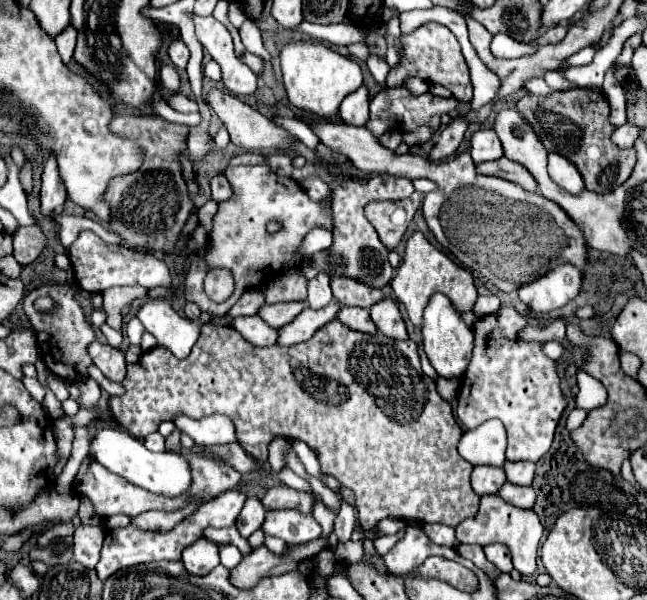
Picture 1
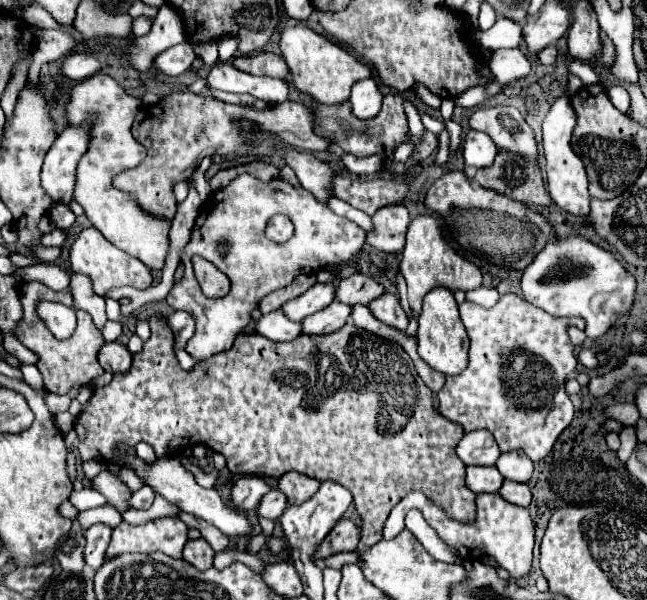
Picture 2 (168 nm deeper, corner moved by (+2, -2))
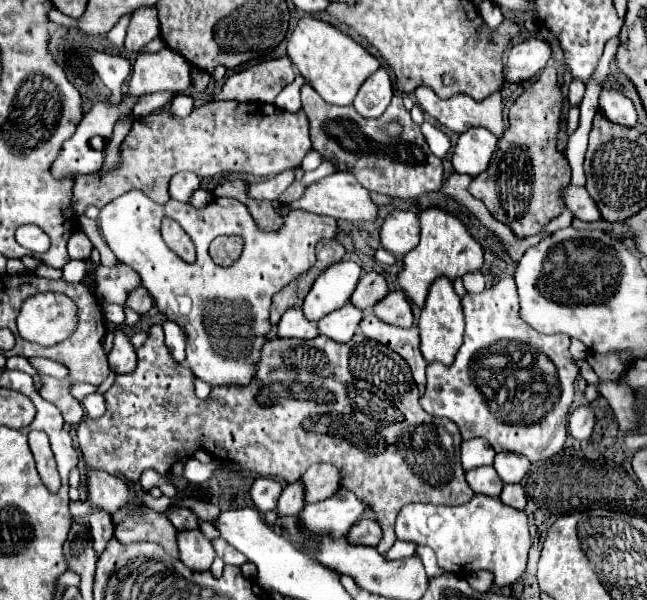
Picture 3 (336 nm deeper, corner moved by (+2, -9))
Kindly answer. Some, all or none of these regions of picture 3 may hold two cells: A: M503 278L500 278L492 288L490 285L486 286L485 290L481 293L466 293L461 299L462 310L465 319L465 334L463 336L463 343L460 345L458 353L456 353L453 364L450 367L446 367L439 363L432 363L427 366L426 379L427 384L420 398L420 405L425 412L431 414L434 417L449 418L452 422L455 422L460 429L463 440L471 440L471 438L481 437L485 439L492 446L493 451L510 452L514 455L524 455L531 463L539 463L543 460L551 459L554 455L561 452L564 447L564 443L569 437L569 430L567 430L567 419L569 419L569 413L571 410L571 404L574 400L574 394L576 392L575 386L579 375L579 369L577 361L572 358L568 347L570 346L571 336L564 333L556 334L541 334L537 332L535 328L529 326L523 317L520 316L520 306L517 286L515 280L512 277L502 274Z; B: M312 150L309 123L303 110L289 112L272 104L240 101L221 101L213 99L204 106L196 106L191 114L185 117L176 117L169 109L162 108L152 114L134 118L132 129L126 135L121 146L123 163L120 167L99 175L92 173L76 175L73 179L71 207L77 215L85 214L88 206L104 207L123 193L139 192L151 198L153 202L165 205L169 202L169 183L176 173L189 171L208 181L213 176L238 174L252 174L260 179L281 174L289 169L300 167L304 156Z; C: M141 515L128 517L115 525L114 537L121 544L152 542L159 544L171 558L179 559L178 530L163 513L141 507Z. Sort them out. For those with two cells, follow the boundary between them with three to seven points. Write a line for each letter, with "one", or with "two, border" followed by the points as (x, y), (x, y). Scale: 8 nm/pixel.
A: one
B: one
C: one

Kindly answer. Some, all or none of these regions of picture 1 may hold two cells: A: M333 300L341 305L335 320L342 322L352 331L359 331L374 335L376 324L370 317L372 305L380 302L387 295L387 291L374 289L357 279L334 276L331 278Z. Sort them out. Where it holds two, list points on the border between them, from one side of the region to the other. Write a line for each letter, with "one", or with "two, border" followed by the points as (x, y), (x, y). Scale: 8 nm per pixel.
A: two, border (341, 306), (361, 306), (369, 309)

